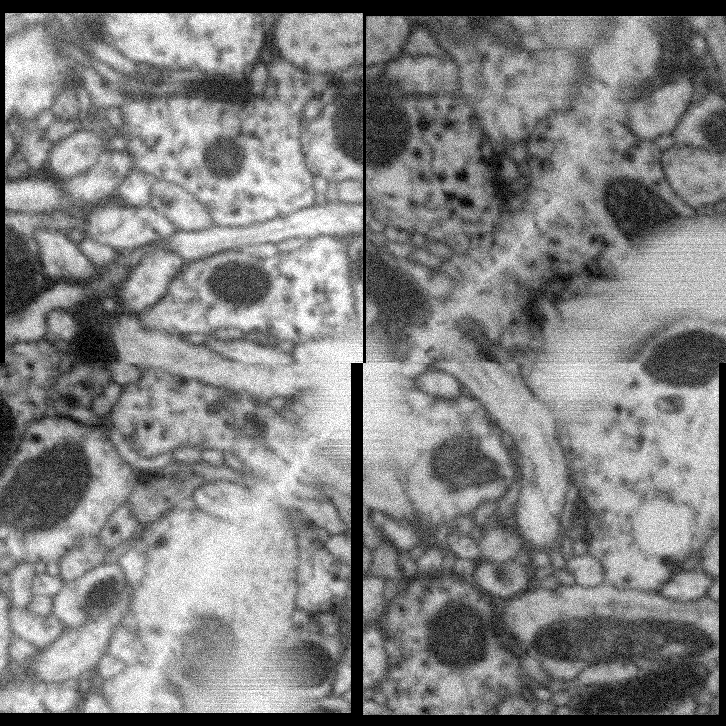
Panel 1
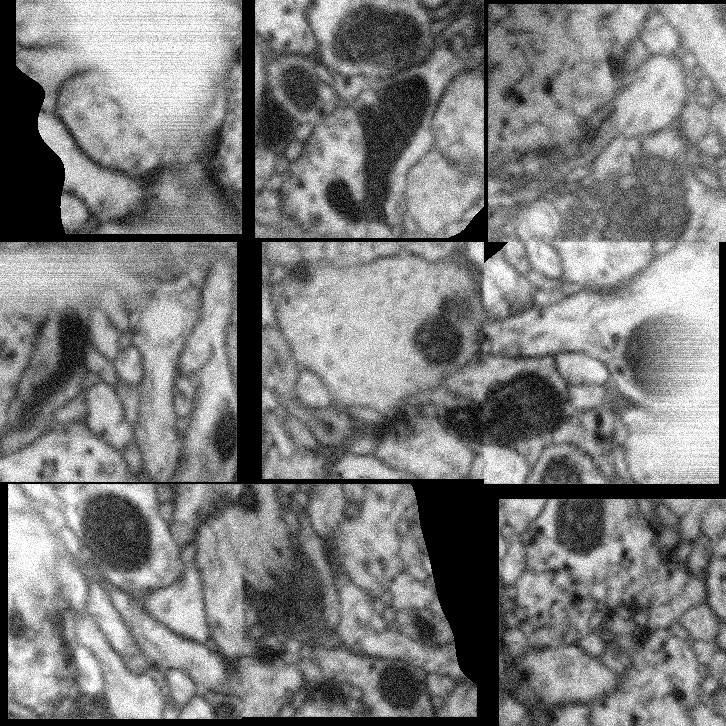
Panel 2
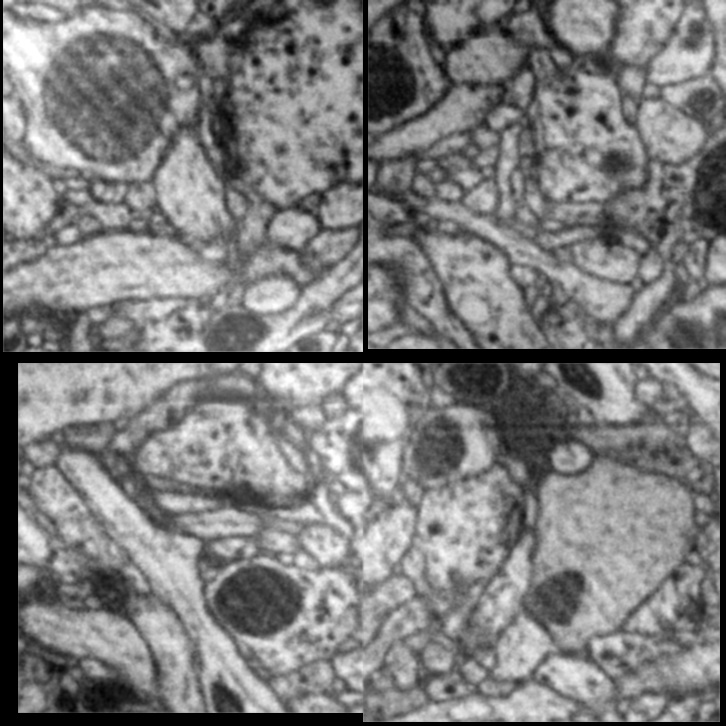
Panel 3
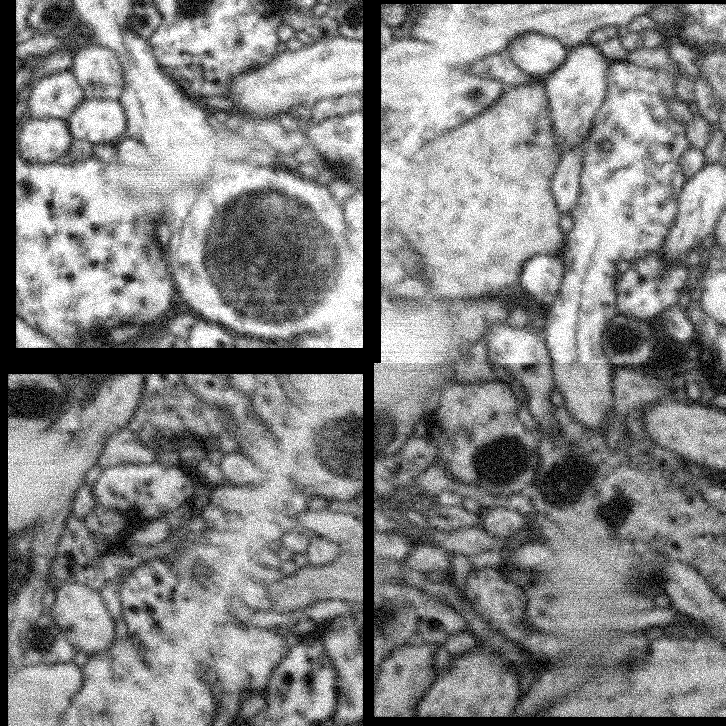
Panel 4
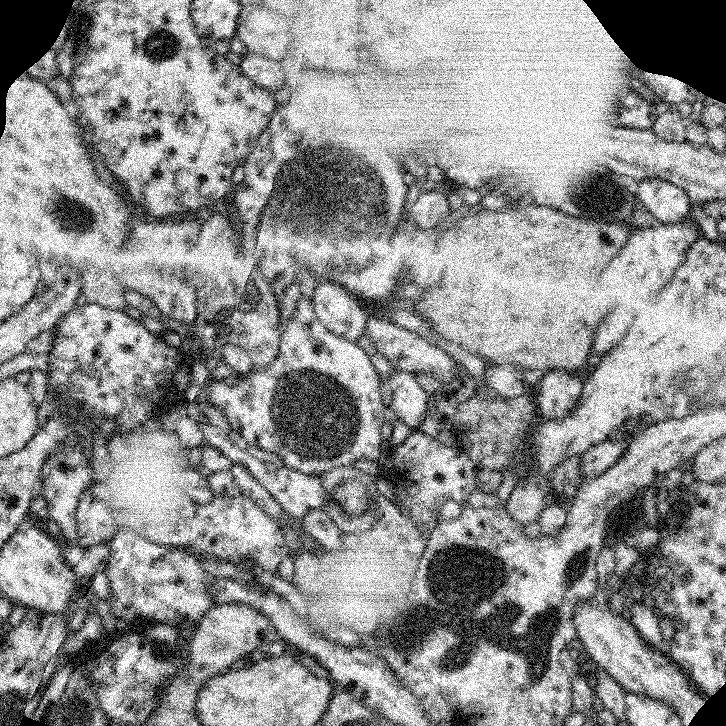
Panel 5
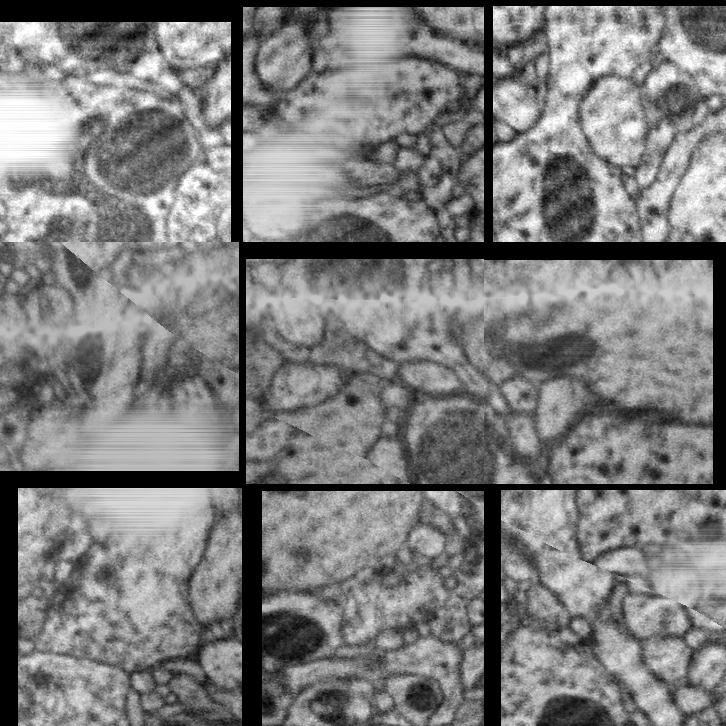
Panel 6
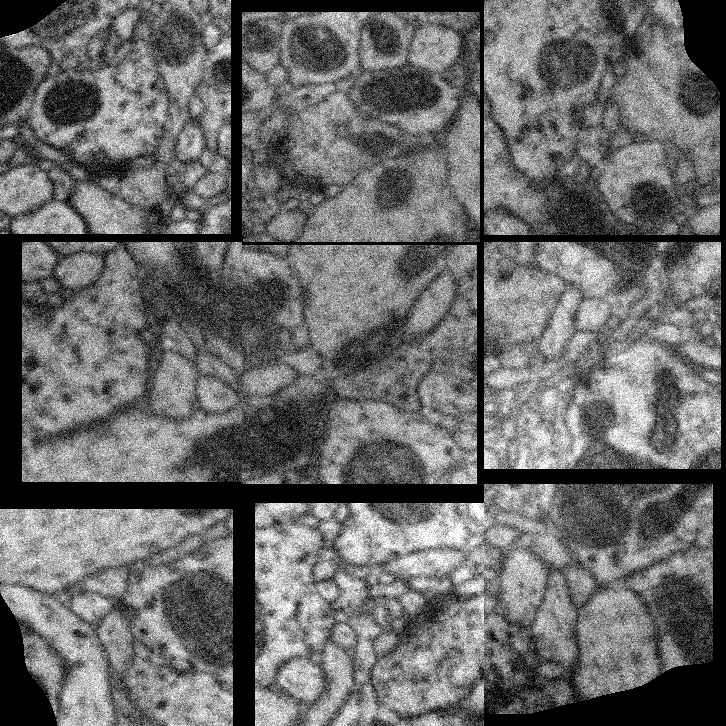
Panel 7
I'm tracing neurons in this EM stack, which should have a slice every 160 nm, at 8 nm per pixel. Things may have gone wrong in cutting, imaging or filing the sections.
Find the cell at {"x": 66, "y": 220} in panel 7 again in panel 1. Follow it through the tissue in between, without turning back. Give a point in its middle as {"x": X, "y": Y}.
{"x": 688, "y": 586}

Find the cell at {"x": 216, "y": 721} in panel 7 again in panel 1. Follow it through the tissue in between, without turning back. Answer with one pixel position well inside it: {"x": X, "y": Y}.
{"x": 702, "y": 177}

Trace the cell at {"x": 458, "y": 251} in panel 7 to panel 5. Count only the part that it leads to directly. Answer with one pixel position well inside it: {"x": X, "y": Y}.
{"x": 505, "y": 380}

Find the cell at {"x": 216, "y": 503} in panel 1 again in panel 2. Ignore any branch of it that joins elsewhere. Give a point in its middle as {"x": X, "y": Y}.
{"x": 311, "y": 391}

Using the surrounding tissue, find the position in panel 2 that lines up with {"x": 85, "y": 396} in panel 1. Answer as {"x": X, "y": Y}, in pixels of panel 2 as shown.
{"x": 318, "y": 85}

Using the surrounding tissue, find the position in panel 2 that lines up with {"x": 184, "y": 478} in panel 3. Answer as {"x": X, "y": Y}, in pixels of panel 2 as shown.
{"x": 49, "y": 666}

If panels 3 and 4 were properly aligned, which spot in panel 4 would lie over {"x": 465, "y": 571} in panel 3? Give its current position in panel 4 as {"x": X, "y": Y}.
{"x": 635, "y": 140}

